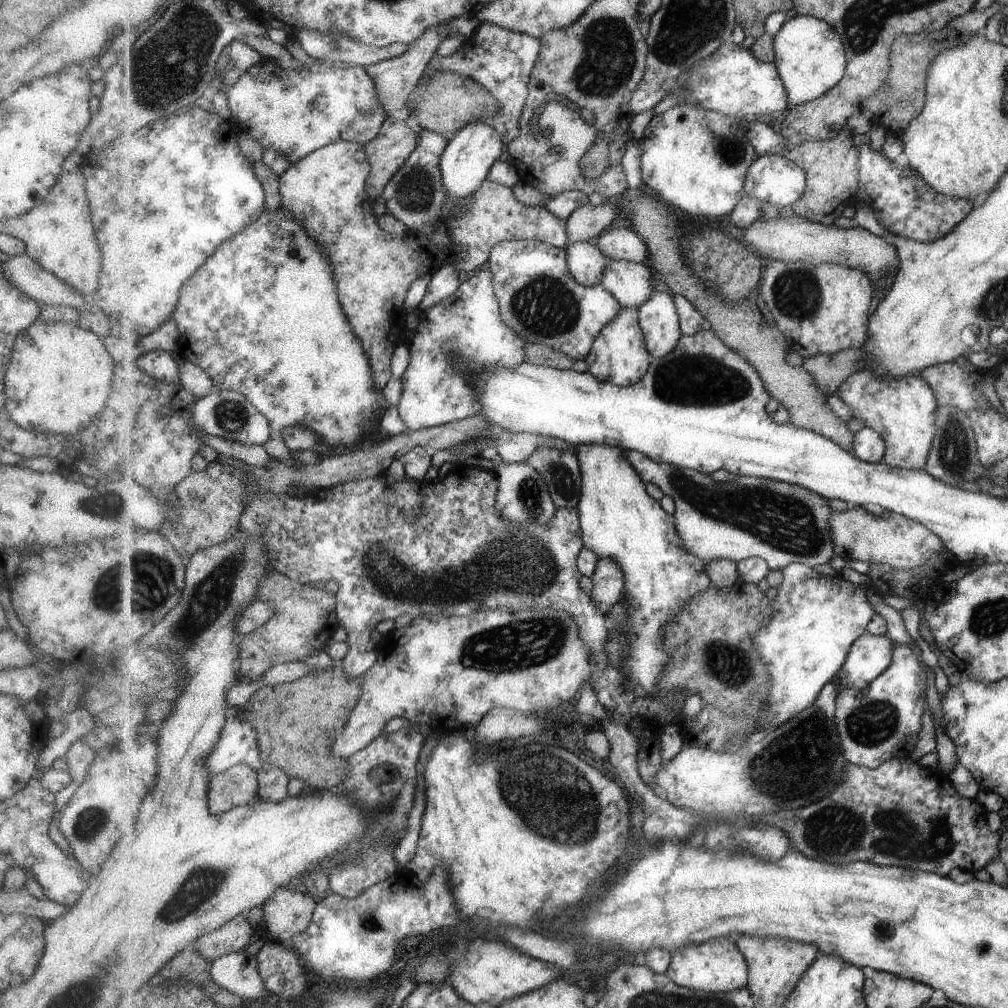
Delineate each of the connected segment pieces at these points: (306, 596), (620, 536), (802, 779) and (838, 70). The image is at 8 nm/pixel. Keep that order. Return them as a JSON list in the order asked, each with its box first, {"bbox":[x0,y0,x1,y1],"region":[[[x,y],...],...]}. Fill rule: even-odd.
[{"bbox":[240,571,340,682],"region":[[[273,571],[273,574],[269,574],[263,580],[259,599],[273,602],[277,606],[277,614],[261,628],[241,638],[240,672],[249,682],[259,680],[274,666],[298,662],[314,652],[324,651],[340,628],[336,614],[338,604],[336,594],[331,594],[323,588],[301,584],[278,571]]]},{"bbox":[577,444,713,700],"region":[[[581,444],[578,460],[582,471],[582,494],[577,508],[581,524],[581,536],[584,546],[591,548],[599,558],[615,560],[623,574],[625,574],[624,599],[629,604],[629,618],[625,626],[625,636],[629,640],[629,652],[625,660],[623,674],[625,680],[633,686],[633,690],[647,700],[653,700],[657,696],[657,690],[661,688],[661,678],[667,674],[667,664],[673,658],[669,654],[669,648],[665,646],[665,628],[673,622],[677,614],[685,610],[689,600],[693,596],[699,596],[701,592],[707,592],[712,587],[713,580],[709,578],[707,564],[709,560],[703,560],[683,546],[681,534],[677,532],[674,515],[663,510],[661,502],[651,498],[647,492],[644,480],[639,472],[629,464],[625,454],[619,446],[607,446],[607,444]]]},{"bbox":[657,682,852,817],"region":[[[829,682],[811,708],[797,714],[789,724],[771,730],[763,742],[749,744],[737,754],[683,746],[671,764],[657,772],[657,794],[673,806],[695,813],[739,812],[757,817],[805,808],[825,798],[843,782],[845,768],[852,764],[841,748],[835,722],[838,694],[837,686]]]},{"bbox":[774,15,847,106],"region":[[[796,15],[787,20],[775,35],[774,52],[774,63],[791,106],[808,104],[820,98],[840,84],[847,74],[847,55],[842,37],[831,24],[816,17]]]}]

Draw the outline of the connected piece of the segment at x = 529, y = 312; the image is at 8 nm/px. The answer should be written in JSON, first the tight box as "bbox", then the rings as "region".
{"bbox":[486,240,621,361],"region":[[[539,240],[502,241],[493,248],[486,268],[493,272],[493,288],[501,304],[503,322],[511,330],[515,330],[517,336],[523,336],[527,344],[551,346],[575,361],[585,361],[601,330],[609,322],[613,322],[613,318],[621,312],[621,304],[602,285],[587,287],[579,284],[571,276],[567,264],[567,252],[569,252],[567,247],[557,248],[548,243],[543,244]]]}

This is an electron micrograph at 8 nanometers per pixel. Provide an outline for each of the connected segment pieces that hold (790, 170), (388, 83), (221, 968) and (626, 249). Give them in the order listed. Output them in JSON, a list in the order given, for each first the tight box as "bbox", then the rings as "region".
[{"bbox":[745,155,807,210],"region":[[[785,155],[762,156],[751,164],[745,178],[745,194],[771,202],[780,210],[800,200],[807,189],[807,173]]]},{"bbox":[366,24,447,117],"region":[[[441,24],[441,26],[431,26],[431,28],[427,28],[423,36],[415,40],[414,43],[411,44],[411,48],[409,48],[403,56],[383,60],[383,62],[370,65],[366,68],[377,86],[376,90],[380,97],[381,104],[383,104],[383,108],[385,108],[385,112],[387,112],[387,115],[389,114],[389,117],[391,117],[393,112],[397,112],[397,110],[406,107],[407,102],[409,102],[409,96],[413,94],[413,90],[415,90],[417,84],[421,82],[421,78],[423,78],[426,73],[431,60],[437,55],[439,44],[447,38],[447,35],[441,31],[442,26],[443,24]]]},{"bbox":[211,951,267,1002],"region":[[[246,951],[235,952],[212,962],[211,978],[219,987],[247,1000],[266,1002],[267,990],[259,972],[259,960]]]},{"bbox":[595,228,649,264],"region":[[[613,228],[603,232],[595,242],[605,252],[605,256],[614,260],[625,260],[641,264],[647,260],[649,248],[631,228]]]}]

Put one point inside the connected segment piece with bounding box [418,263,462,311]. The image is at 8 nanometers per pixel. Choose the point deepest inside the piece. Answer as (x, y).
(444, 283)

